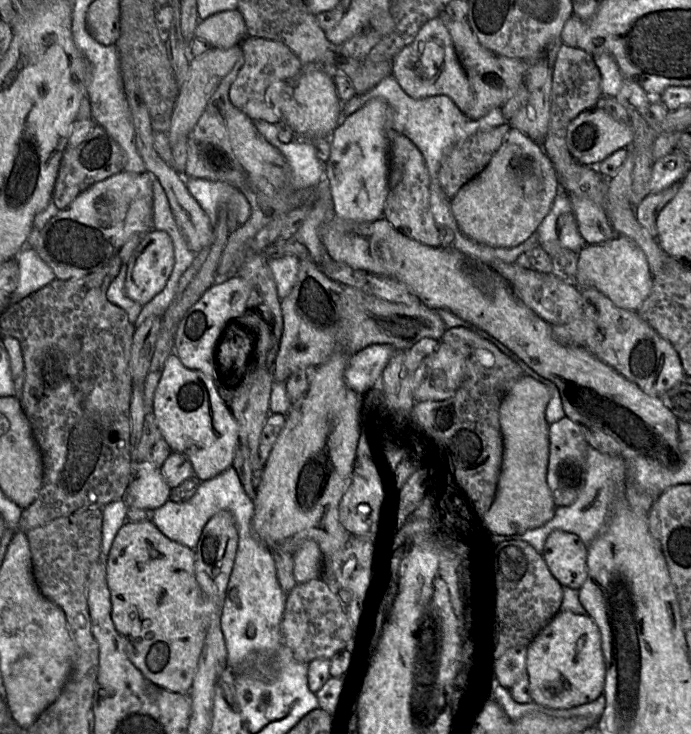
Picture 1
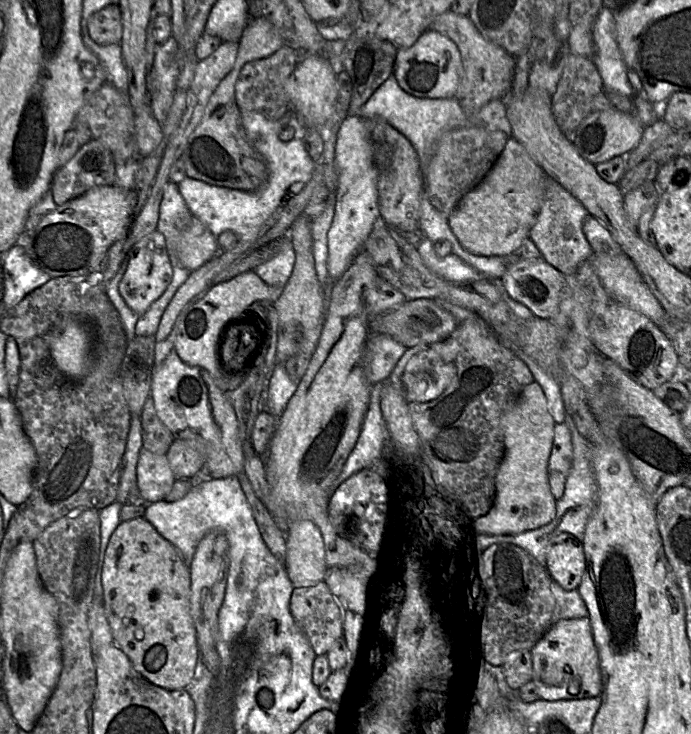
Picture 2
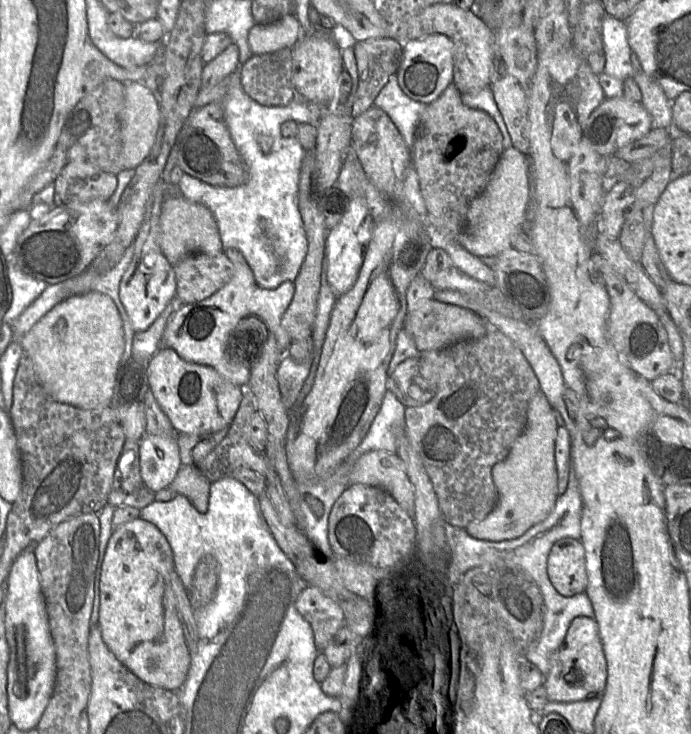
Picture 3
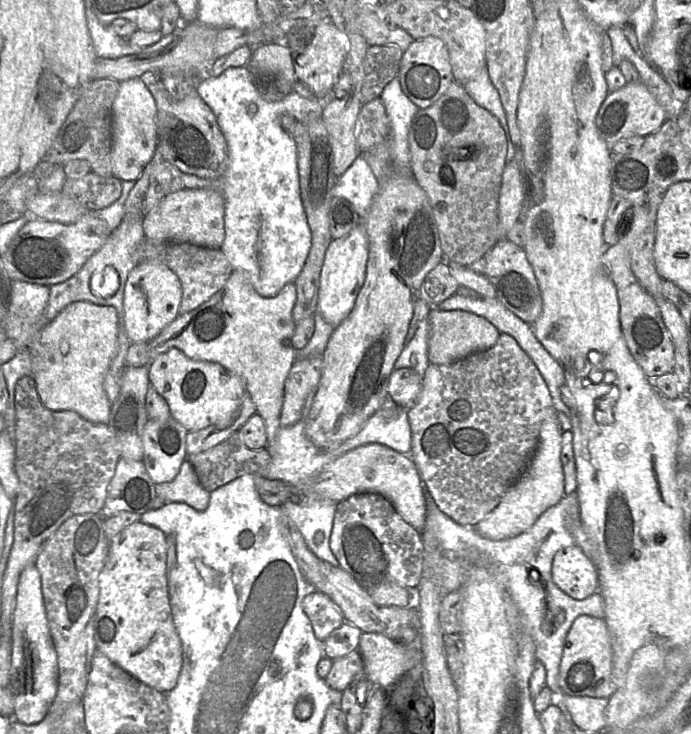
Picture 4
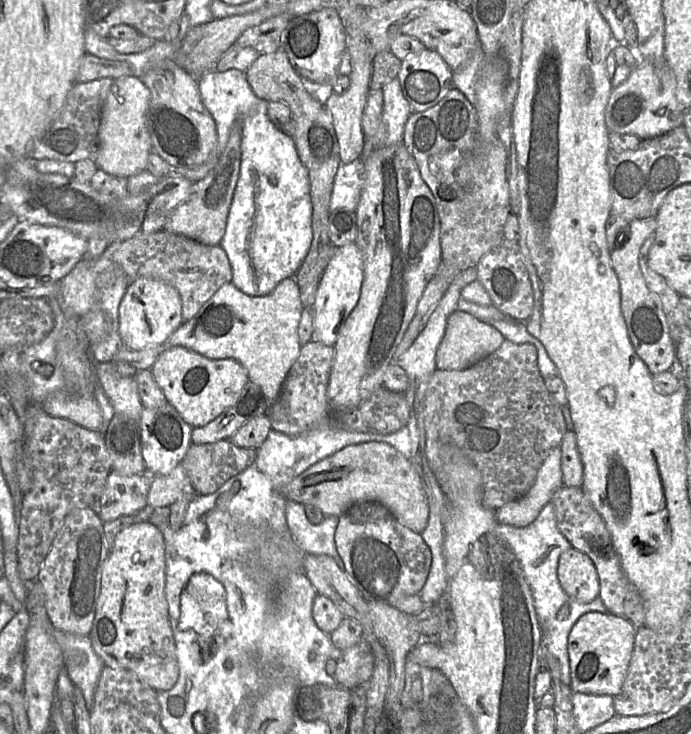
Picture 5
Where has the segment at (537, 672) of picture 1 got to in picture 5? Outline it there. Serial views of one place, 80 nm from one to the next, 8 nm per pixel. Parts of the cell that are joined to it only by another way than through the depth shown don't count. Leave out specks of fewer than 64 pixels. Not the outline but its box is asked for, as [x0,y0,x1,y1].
[568,612,636,697]

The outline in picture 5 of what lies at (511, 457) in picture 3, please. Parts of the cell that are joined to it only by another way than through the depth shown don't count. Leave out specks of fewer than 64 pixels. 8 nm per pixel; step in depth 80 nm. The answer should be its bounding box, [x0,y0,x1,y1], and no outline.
[495,446,563,527]

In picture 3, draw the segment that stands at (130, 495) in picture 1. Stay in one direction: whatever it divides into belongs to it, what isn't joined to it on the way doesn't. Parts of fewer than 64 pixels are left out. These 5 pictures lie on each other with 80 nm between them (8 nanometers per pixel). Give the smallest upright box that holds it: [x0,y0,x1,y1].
[140,434,180,492]

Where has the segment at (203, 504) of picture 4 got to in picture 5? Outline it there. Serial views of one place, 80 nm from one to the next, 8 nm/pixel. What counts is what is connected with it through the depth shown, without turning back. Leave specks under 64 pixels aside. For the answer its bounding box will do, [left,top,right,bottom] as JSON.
[148,465,196,508]

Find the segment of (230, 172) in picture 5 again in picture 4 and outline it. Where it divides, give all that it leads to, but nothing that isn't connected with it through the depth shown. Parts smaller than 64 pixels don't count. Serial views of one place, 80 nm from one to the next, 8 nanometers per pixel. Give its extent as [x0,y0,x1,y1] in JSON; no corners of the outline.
[144,189,225,249]

